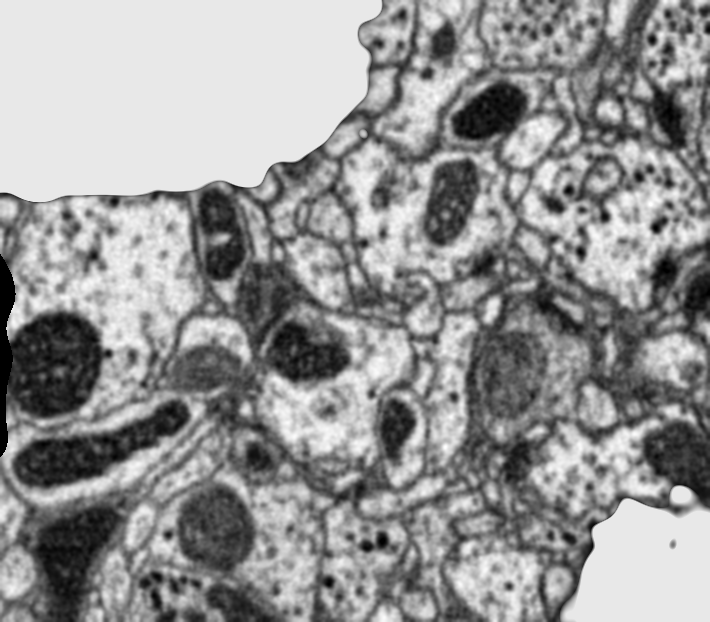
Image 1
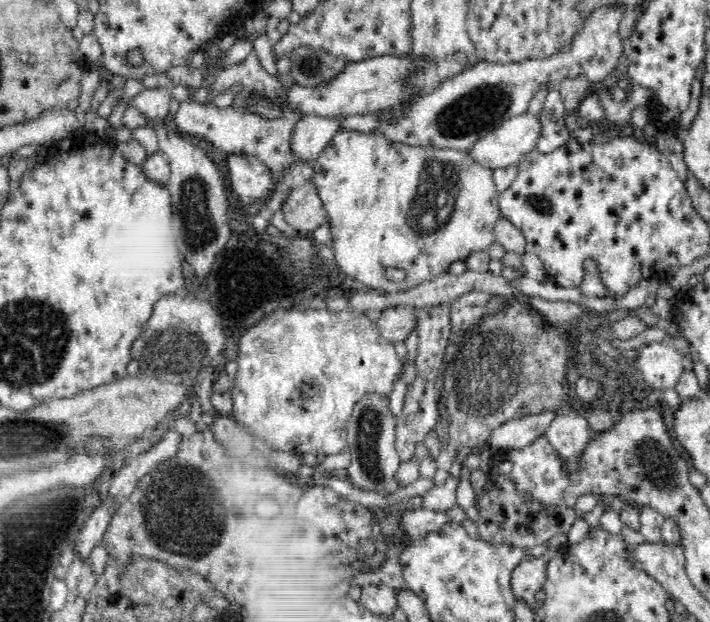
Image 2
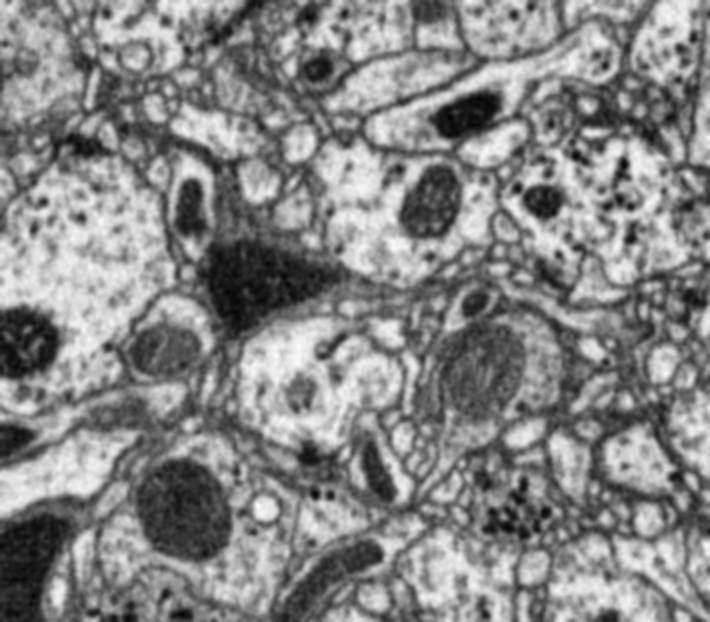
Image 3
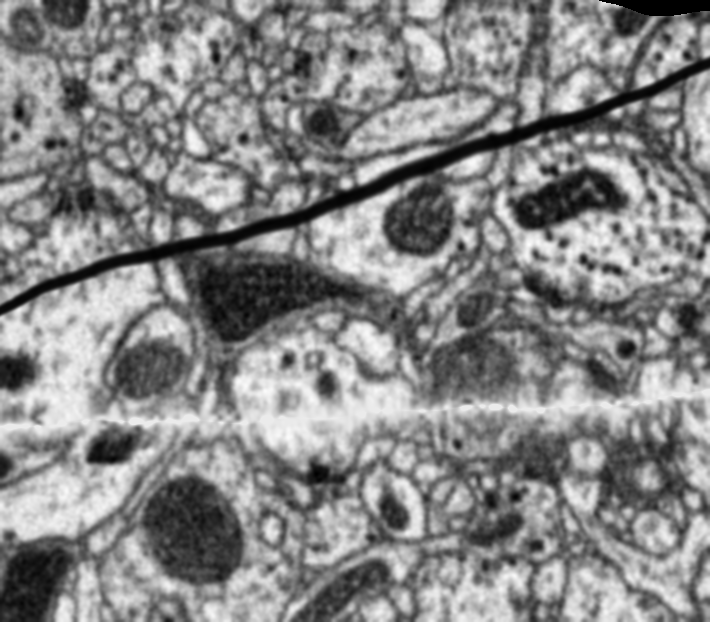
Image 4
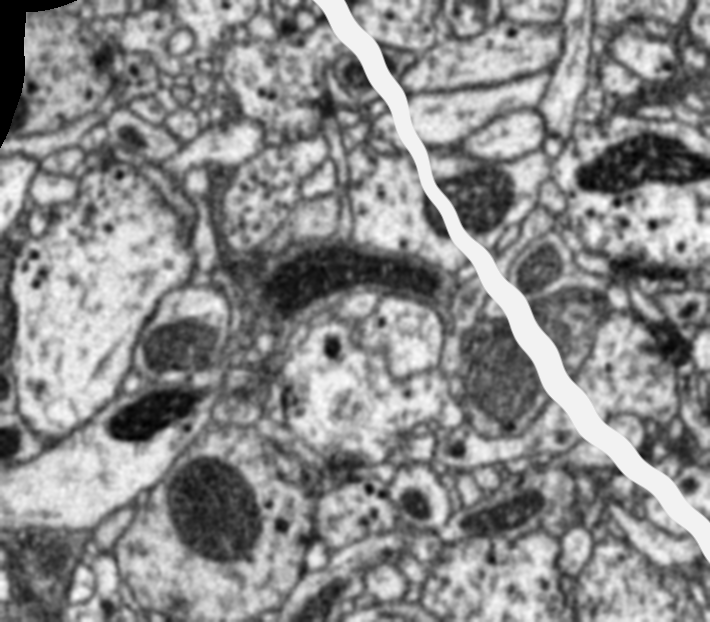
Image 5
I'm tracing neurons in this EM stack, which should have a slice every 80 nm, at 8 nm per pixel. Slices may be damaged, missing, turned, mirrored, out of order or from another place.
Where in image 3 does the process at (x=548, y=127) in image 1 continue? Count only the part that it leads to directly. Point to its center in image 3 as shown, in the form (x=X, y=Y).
(x=491, y=147)

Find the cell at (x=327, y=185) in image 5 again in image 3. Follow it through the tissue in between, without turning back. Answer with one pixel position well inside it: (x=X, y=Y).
(x=259, y=185)

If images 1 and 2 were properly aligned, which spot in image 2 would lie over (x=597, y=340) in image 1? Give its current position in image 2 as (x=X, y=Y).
(x=573, y=343)

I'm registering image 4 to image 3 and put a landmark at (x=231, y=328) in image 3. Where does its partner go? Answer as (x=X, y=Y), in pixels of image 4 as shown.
(x=222, y=341)

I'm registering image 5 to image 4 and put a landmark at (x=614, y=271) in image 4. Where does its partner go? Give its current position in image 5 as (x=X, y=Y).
(x=676, y=236)

